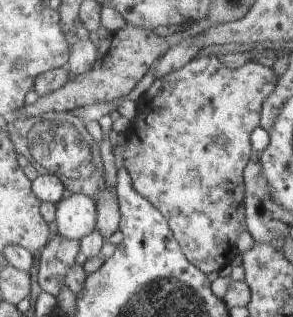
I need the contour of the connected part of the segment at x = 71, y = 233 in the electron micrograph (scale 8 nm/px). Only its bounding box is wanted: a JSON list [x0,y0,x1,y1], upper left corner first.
[55,193,98,240]

